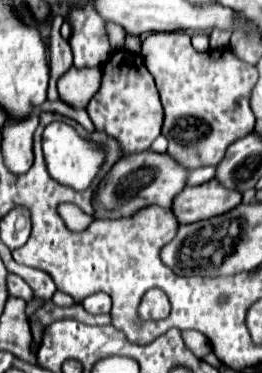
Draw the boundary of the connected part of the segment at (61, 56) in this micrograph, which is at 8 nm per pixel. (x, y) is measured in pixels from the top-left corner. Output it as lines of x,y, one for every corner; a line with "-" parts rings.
53,16
49,32
49,62
51,62
51,80
49,80
49,100
57,100
57,80
63,76
73,64
73,55
69,42
63,40
60,28
65,22
63,16

